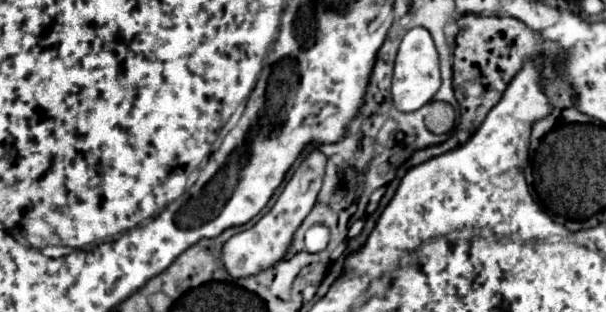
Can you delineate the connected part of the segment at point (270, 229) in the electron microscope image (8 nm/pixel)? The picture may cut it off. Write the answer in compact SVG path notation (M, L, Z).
M313 149L299 163L299 167L295 169L293 177L287 181L285 189L277 197L271 211L265 213L251 229L233 235L225 243L225 247L223 247L223 263L225 263L225 269L229 271L229 275L233 275L235 279L237 277L249 277L249 275L259 273L261 269L271 267L273 263L277 263L279 259L285 257L285 253L287 253L287 249L291 245L291 237L293 237L295 229L307 217L307 213L311 211L311 207L313 207L313 203L317 199L317 193L319 193L321 183L323 183L325 163L327 163L327 157L319 149Z

